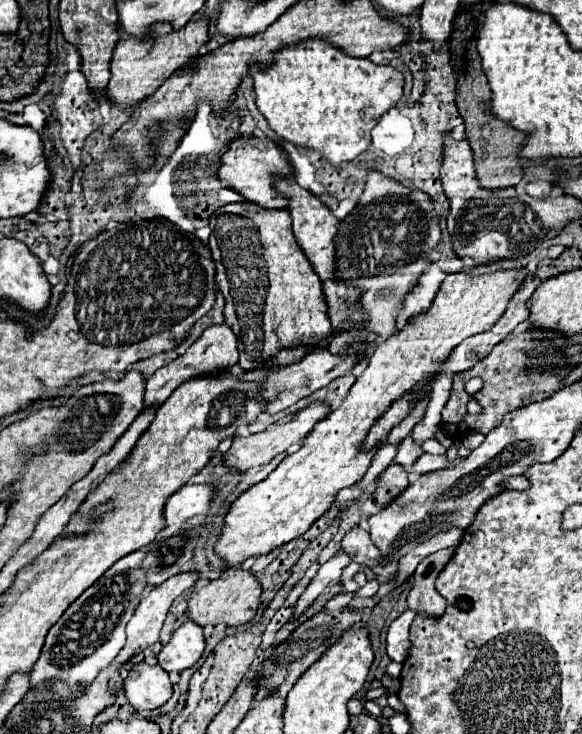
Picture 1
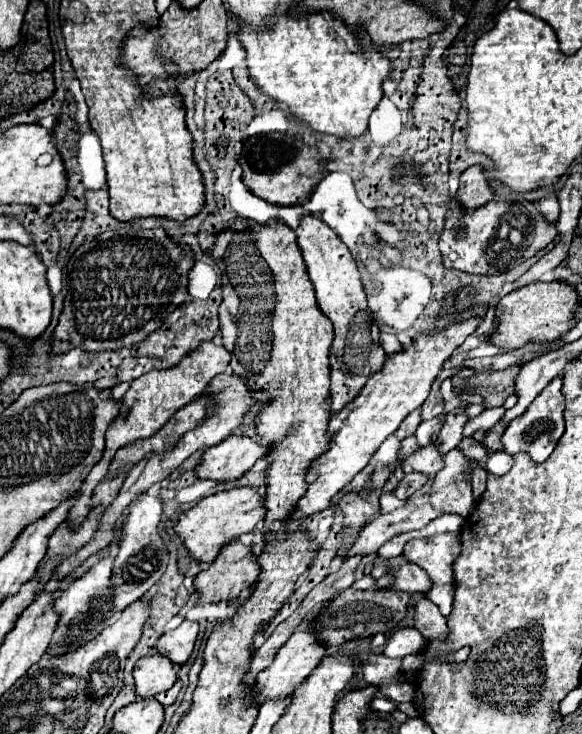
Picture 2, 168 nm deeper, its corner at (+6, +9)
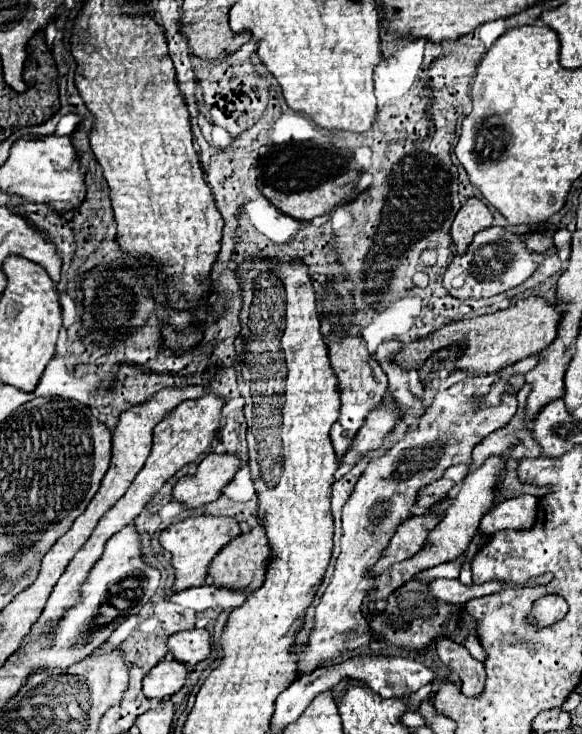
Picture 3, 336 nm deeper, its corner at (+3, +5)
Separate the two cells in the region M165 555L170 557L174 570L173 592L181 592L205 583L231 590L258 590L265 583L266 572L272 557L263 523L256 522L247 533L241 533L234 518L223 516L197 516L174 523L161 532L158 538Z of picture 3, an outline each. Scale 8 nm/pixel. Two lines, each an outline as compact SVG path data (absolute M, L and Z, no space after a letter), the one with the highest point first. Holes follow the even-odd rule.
M197 516L174 523L161 532L158 538L165 555L170 557L174 570L173 592L181 592L195 586L203 586L208 583L208 571L212 560L218 552L237 538L241 533L240 525L234 518L223 516Z
M258 520L256 526L251 527L249 532L240 534L218 552L218 555L212 560L210 571L208 571L208 583L235 591L258 590L265 583L271 557L272 549L265 527Z

